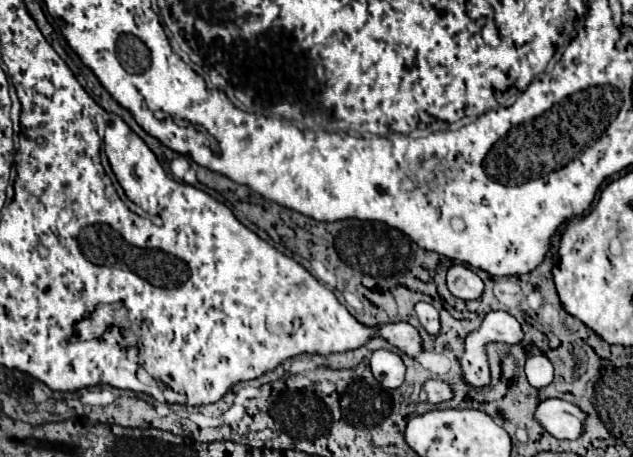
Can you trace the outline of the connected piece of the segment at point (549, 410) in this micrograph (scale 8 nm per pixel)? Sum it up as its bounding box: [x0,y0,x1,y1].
[535,398,587,440]

